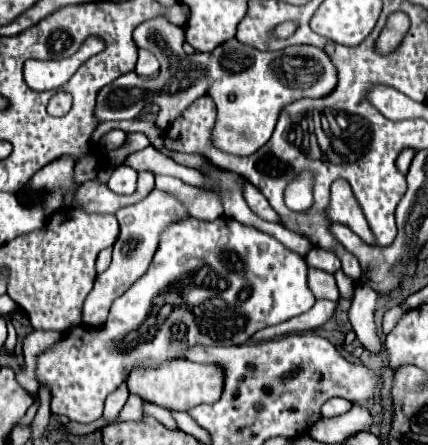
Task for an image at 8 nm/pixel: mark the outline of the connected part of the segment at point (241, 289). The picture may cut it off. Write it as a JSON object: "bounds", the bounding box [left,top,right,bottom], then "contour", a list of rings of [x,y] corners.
{"bounds":[36,216,316,424],"contour":[[[226,216],[214,222],[196,218],[180,220],[164,230],[148,272],[112,304],[110,314],[100,328],[74,326],[62,340],[36,358],[36,380],[50,390],[52,414],[64,414],[82,424],[94,422],[102,416],[106,396],[118,390],[134,368],[154,368],[156,364],[184,358],[184,352],[198,344],[238,346],[250,340],[258,330],[310,310],[316,298],[308,288],[306,276],[308,266],[302,256],[290,252],[276,238],[262,234],[252,226],[244,226]]]}

